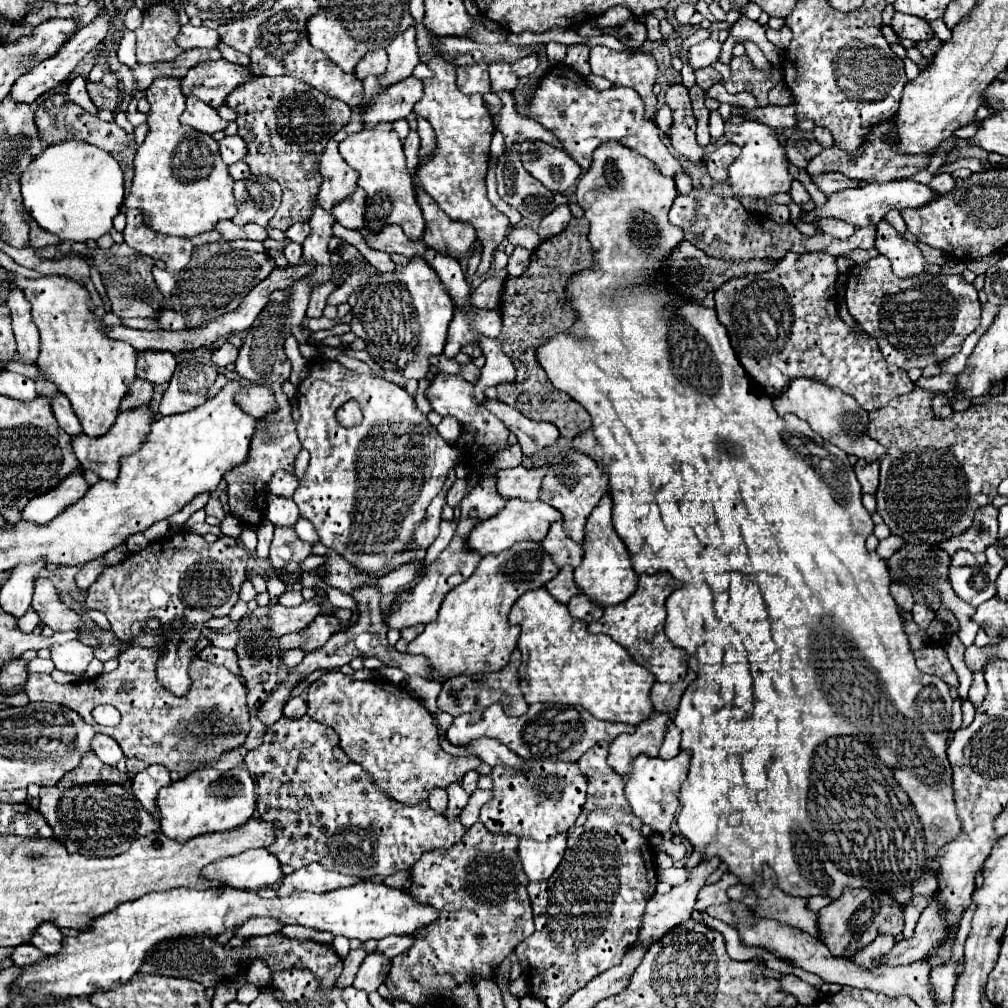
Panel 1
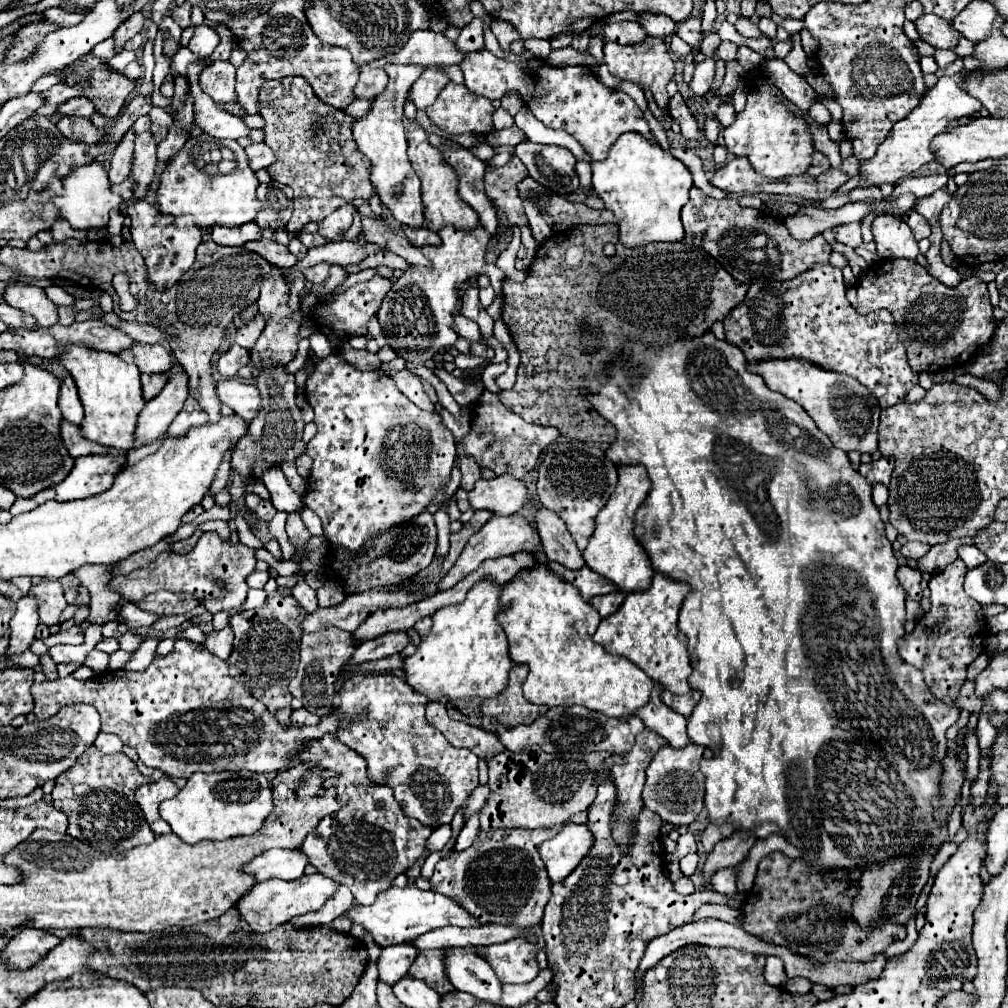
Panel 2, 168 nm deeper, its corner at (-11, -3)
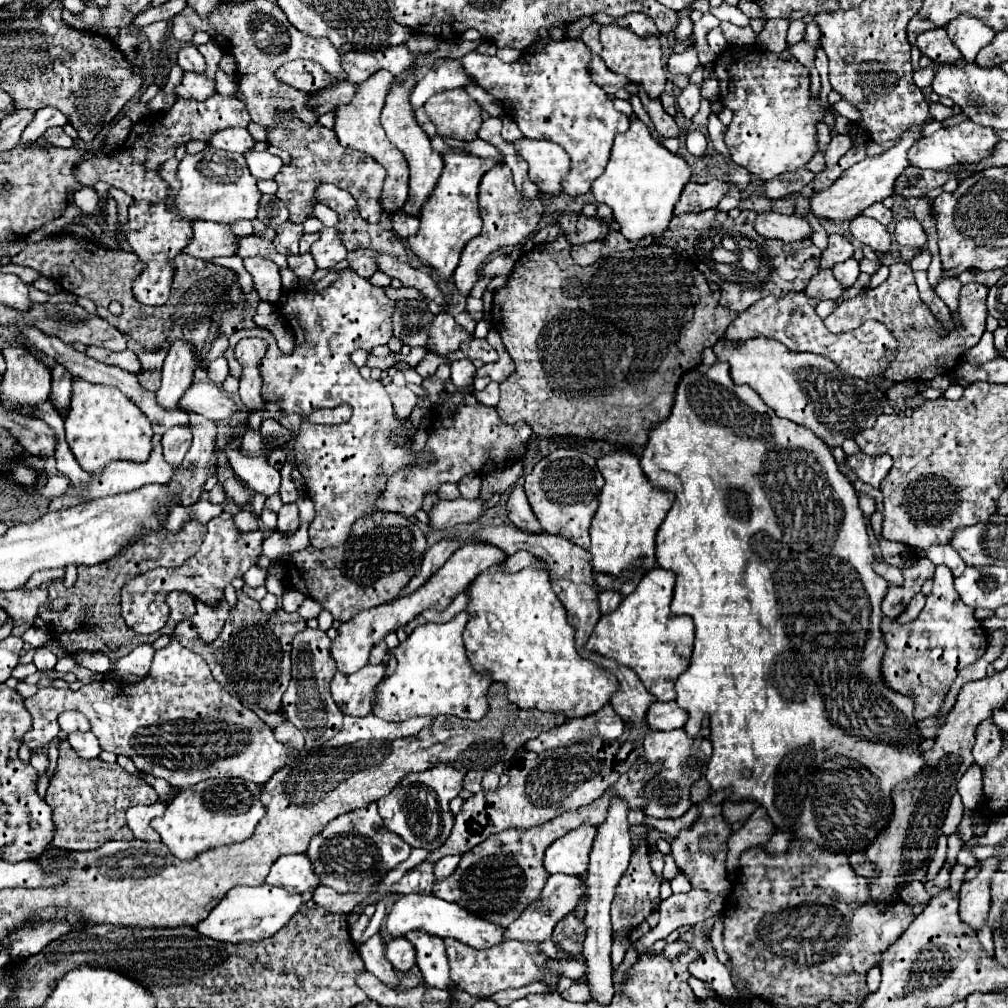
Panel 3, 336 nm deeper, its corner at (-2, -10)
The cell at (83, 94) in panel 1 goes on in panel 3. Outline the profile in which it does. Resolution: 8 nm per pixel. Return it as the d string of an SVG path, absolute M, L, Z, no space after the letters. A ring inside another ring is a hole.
M44 107L44 109L40 109L40 111L36 111L36 117L34 117L34 121L24 129L24 133L22 133L22 139L20 139L20 143L26 143L26 145L30 145L32 141L36 141L48 127L54 127L54 125L58 125L58 127L64 127L68 123L68 119L58 111L58 109L52 109L52 107Z

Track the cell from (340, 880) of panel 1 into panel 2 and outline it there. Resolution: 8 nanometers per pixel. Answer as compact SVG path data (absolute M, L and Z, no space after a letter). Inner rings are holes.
M313 874L313 876L303 876L299 880L293 882L285 882L285 880L263 880L257 882L237 904L237 912L239 916L255 930L255 932L271 932L273 928L289 922L295 916L307 914L307 912L315 912L319 910L327 898L333 896L335 888L339 884L323 874Z

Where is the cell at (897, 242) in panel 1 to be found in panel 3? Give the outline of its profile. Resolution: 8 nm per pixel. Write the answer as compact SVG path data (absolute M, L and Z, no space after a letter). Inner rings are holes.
M858 215L856 219L852 219L850 223L850 233L864 245L872 247L878 253L888 253L892 249L892 235L886 231L886 227L882 223L878 223L876 219Z

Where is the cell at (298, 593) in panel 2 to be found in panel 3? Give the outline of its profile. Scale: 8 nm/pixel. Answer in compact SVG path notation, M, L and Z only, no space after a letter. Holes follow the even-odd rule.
M306 597L306 599L304 599L304 603L302 603L302 605L300 605L300 609L298 609L298 613L300 613L306 621L308 621L308 619L316 619L320 611L322 611L322 605L320 605L318 601L310 599L310 597Z

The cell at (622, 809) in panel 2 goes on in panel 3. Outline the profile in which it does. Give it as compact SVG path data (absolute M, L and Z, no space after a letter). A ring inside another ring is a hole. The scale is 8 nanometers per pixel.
M610 799L608 815L602 825L598 825L598 835L594 839L594 849L590 853L590 865L586 875L586 943L584 943L584 957L586 957L586 977L590 983L592 999L600 1005L608 1005L614 997L614 985L612 985L612 963L610 963L610 949L612 949L612 925L610 925L610 903L614 897L614 889L628 869L628 861L632 855L632 841L630 841L630 823L628 823L628 811L626 799Z

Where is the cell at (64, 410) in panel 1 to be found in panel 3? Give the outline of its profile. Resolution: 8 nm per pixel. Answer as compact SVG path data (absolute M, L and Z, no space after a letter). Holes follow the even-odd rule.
M56 365L52 369L52 393L50 393L50 401L56 407L58 413L62 413L64 409L70 407L70 387L72 385L72 375L62 367Z

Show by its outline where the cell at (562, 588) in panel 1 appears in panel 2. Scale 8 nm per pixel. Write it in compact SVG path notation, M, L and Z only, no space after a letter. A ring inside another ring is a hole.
M551 562L551 568L557 574L561 574L567 582L575 584L585 600L589 600L593 596L601 596L601 594L609 594L609 592L619 590L619 588L615 588L615 584L611 584L611 580L607 580L607 578L591 572L591 568L587 568L587 566L583 566L579 570L567 570L565 566Z

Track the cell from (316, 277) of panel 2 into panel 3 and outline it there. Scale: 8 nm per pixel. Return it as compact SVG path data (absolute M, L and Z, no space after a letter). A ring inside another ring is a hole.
M306 253L306 255L290 255L288 257L288 267L292 269L294 275L298 275L298 279L308 279L316 271L316 263L314 263L310 253Z

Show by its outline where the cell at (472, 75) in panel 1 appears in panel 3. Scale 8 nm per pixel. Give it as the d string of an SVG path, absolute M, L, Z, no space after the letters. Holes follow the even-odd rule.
M580 39L550 41L536 53L524 51L514 63L502 63L498 57L480 55L478 51L460 59L466 75L502 103L524 137L548 139L566 149L572 165L564 181L564 193L572 197L590 191L590 183L602 175L608 163L614 137L626 133L630 125L630 119L616 111L612 99L590 79L588 61L590 49Z

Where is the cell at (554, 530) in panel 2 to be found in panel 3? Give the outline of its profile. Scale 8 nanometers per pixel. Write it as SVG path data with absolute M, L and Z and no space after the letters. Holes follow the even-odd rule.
M516 485L510 493L510 499L506 503L508 509L508 519L522 531L528 533L544 533L542 525L538 523L536 515L532 513L532 507L528 505L528 499L524 495L524 489L520 485Z

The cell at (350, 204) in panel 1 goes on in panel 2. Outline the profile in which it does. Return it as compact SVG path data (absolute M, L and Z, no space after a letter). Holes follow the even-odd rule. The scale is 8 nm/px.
M363 216L363 234L365 234L367 242L377 244L391 254L401 256L407 264L419 264L419 266L431 268L431 264L427 262L427 258L421 252L421 248L411 246L409 240L401 232L393 230L385 218L365 218Z

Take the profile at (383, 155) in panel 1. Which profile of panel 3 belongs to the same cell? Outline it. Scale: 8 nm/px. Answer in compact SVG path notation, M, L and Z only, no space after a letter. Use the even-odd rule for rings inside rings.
M384 69L376 71L370 79L366 79L362 85L358 85L358 93L348 105L340 105L336 109L336 123L334 123L334 131L336 131L342 147L358 149L358 151L370 155L386 169L386 183L384 183L382 197L380 197L384 213L400 211L408 199L408 165L406 165L406 159L388 141L388 137L380 125L380 111L384 107L384 101L386 101L390 87L392 87L392 81L394 81L394 75L390 75L390 71L384 71Z

